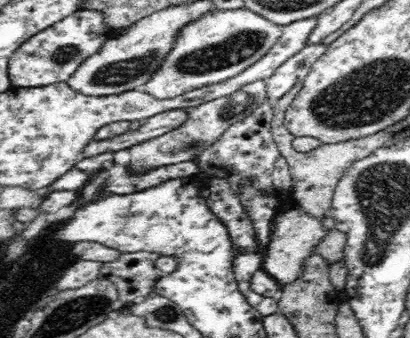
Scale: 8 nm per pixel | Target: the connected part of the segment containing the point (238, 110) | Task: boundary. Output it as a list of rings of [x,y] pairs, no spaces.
[[[258,80],[233,92],[230,96],[217,98],[197,107],[189,107],[187,110],[189,112],[188,120],[181,127],[168,131],[158,138],[136,143],[128,148],[128,152],[130,152],[129,169],[133,172],[144,172],[144,170],[152,170],[156,166],[166,166],[189,160],[194,161],[201,150],[206,150],[212,142],[216,142],[230,125],[250,116],[264,103],[266,98],[268,98],[268,95],[265,81]]]

